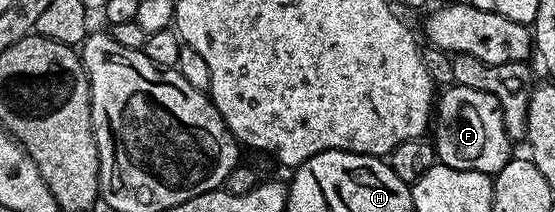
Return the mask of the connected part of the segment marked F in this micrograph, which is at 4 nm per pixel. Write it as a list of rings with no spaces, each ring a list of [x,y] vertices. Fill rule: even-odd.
[[[454,83],[440,93],[435,104],[435,128],[437,144],[435,156],[438,161],[455,170],[475,170],[496,174],[511,158],[511,141],[505,128],[505,111],[495,94],[468,88]]]

